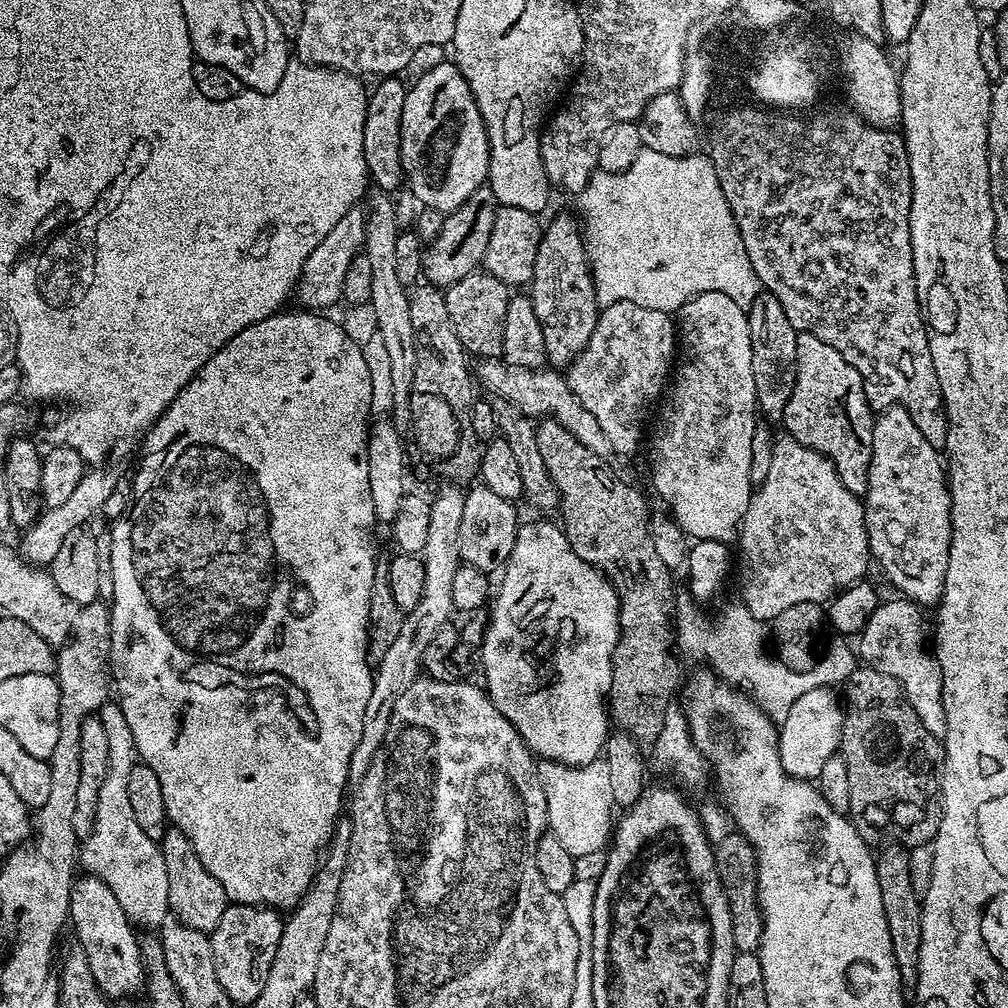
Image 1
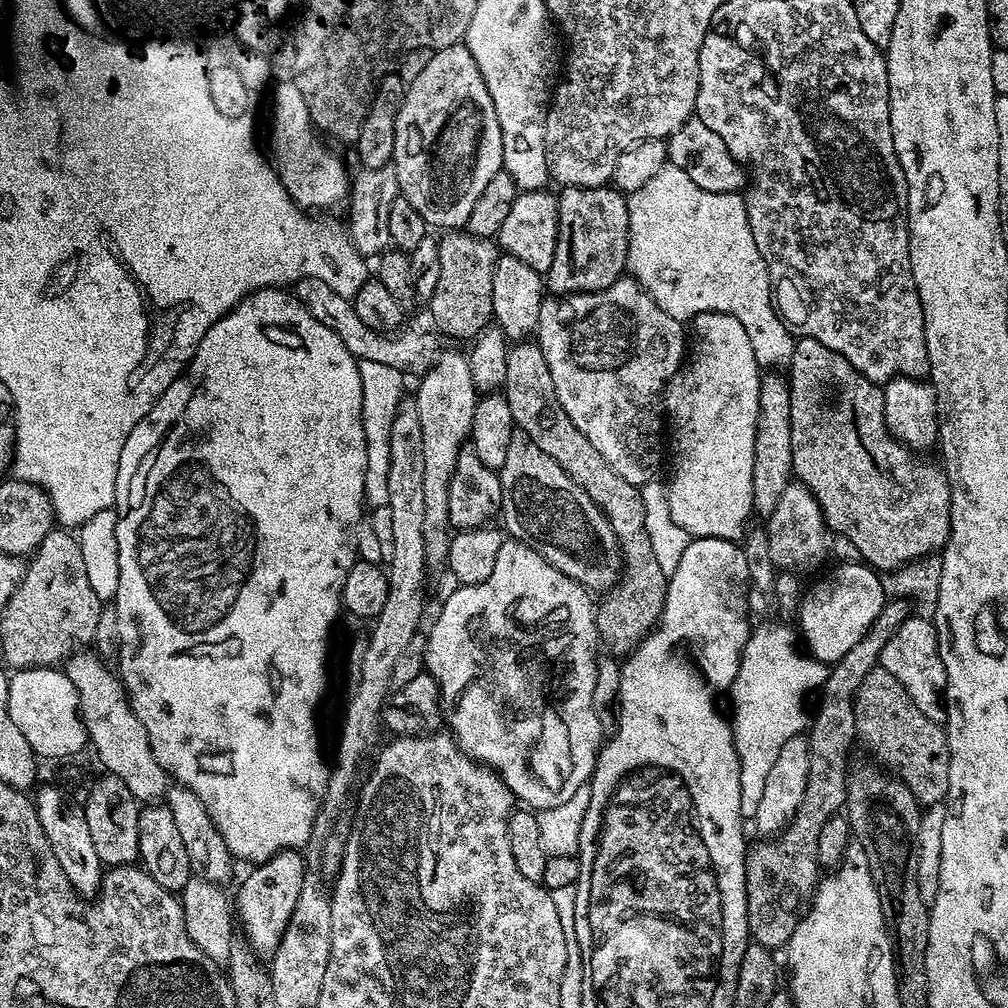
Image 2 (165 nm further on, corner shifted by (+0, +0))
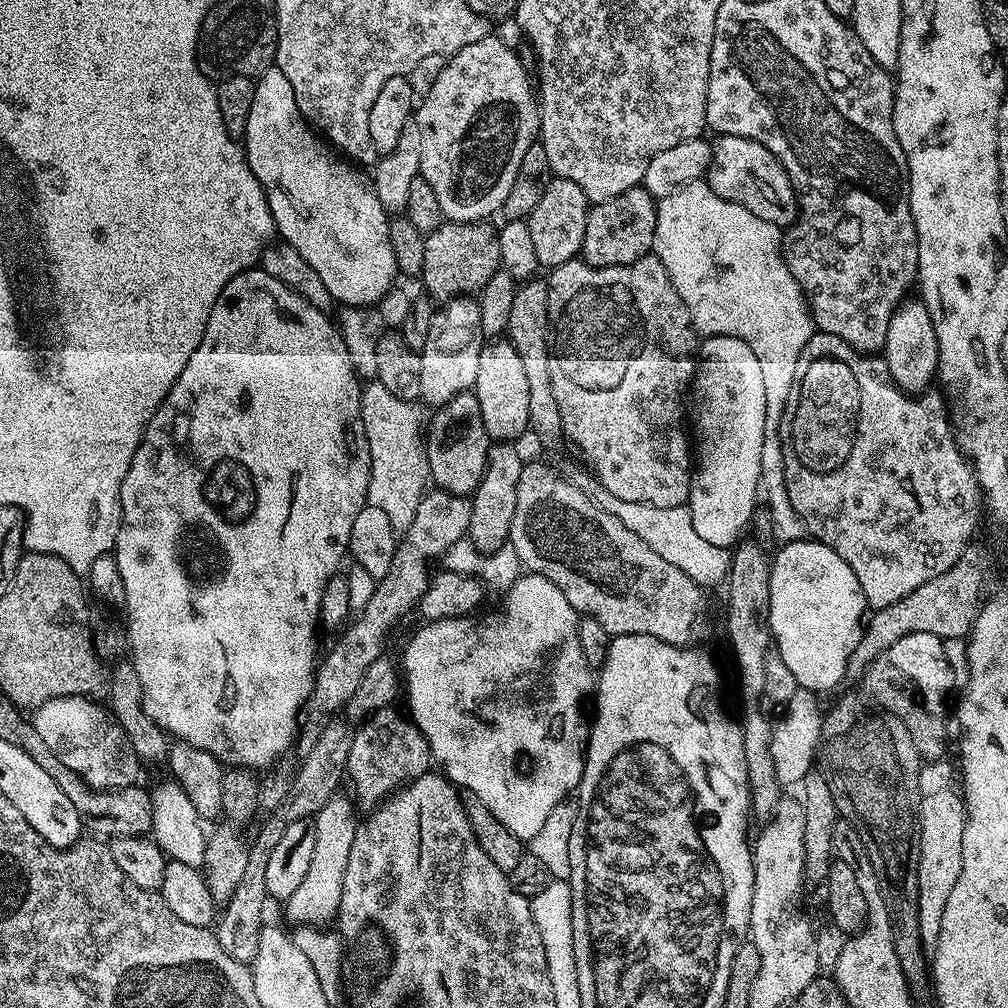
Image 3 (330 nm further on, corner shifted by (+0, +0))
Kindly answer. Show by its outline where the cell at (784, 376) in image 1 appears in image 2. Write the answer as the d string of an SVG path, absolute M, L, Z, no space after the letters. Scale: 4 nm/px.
M764 374L760 377L758 390L758 422L754 430L754 482L752 483L752 510L758 517L767 518L774 514L778 501L786 491L786 486L793 483L792 463L792 427L790 426L790 388L788 381L780 374Z

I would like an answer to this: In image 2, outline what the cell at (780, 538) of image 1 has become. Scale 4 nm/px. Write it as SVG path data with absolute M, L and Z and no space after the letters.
M793 482L778 501L774 514L766 518L769 534L770 558L777 569L803 573L803 568L812 568L830 556L830 529L824 522L824 515L806 485Z

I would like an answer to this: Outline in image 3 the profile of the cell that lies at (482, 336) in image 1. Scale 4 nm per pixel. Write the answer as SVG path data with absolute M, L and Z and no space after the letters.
M444 222L424 237L422 270L424 288L436 302L479 293L495 272L501 271L498 231L485 222Z

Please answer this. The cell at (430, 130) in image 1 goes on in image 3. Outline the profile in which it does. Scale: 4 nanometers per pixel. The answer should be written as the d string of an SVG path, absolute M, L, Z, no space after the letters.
M495 34L484 36L478 42L470 42L470 46L462 46L453 56L447 57L444 62L442 74L438 74L437 81L434 82L430 94L426 94L419 101L414 112L414 122L422 136L422 158L420 159L420 175L426 182L430 182L434 195L438 197L438 206L442 206L442 216L452 222L476 222L481 219L483 212L488 212L492 208L492 203L502 202L506 194L514 186L518 178L518 170L522 166L522 154L530 150L532 144L537 143L540 130L540 109L538 107L538 96L528 85L528 80L524 77L524 68L520 65L520 60L516 57L516 52L504 40L499 40Z

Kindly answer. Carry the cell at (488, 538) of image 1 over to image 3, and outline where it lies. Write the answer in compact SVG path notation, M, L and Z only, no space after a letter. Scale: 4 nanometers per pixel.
M469 390L450 398L431 413L426 424L424 449L428 459L431 483L441 492L471 497L488 465L490 441L482 422L482 406L478 406L475 391Z

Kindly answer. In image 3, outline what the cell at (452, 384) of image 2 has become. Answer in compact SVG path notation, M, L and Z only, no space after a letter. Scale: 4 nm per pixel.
M471 295L447 301L432 316L424 348L419 349L422 362L422 400L425 405L439 406L458 394L475 389L478 378L478 354L482 354L486 337L482 330L480 301Z

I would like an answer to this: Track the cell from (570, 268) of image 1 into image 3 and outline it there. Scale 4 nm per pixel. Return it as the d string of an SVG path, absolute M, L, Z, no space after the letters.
M637 186L601 204L592 204L586 218L586 238L580 256L590 266L622 266L633 264L653 251L656 229L656 201L642 186Z

